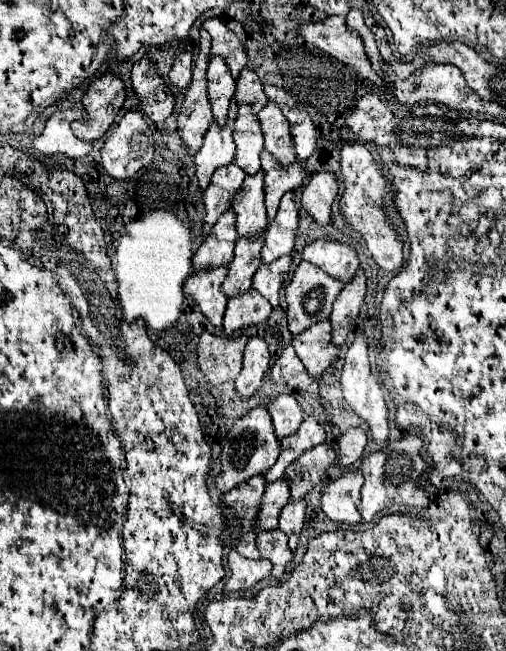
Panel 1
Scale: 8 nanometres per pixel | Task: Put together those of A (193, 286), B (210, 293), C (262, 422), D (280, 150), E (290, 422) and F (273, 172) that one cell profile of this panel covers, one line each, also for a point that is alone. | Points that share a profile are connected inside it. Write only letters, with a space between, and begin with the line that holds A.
A B
C
D
E
F

